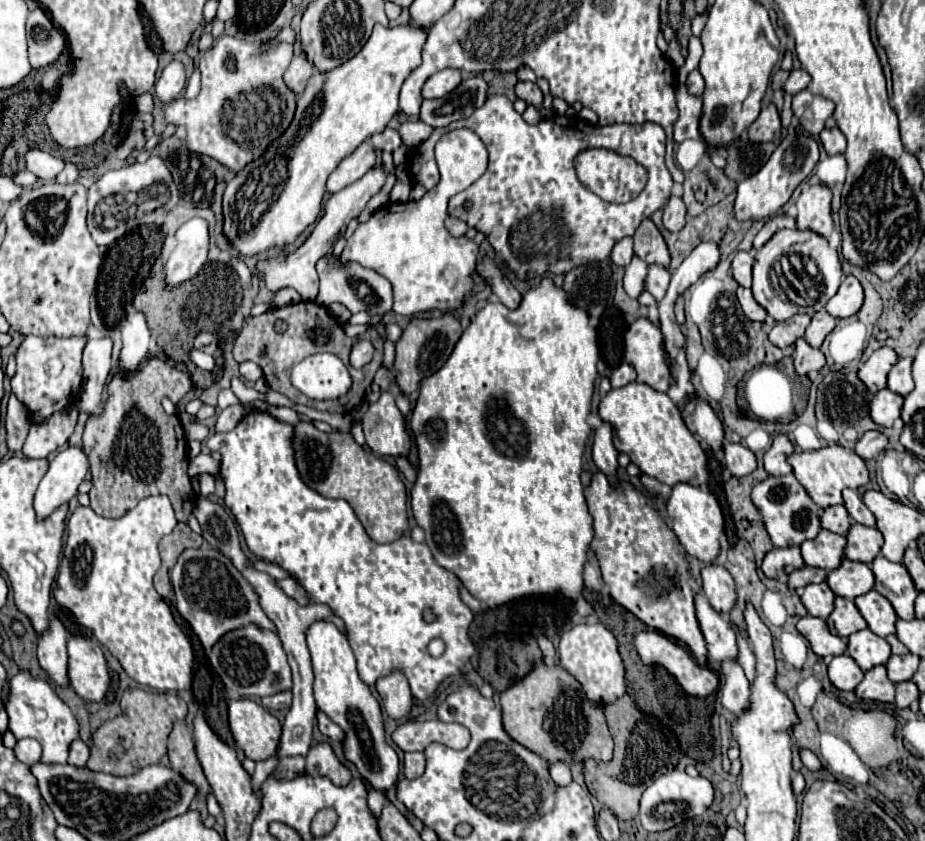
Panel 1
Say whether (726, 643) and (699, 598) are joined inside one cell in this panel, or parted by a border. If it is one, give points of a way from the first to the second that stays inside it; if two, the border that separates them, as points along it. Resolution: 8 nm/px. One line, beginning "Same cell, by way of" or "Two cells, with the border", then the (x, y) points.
Same cell, by way of (723, 634)

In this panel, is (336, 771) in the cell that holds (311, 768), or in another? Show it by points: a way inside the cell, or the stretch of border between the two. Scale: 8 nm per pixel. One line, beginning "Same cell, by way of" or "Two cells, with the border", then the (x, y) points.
Same cell, by way of (317, 755)

